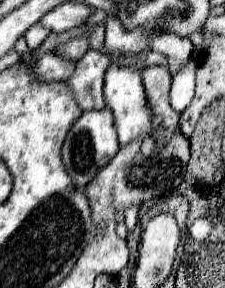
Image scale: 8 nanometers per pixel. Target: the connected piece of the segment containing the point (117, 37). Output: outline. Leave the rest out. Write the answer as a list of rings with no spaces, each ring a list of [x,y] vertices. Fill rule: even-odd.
[[[115,17],[105,19],[105,45],[115,53],[131,53],[131,55],[149,49],[142,27],[125,31],[121,23],[115,21]]]

